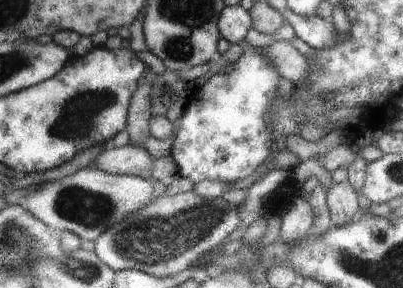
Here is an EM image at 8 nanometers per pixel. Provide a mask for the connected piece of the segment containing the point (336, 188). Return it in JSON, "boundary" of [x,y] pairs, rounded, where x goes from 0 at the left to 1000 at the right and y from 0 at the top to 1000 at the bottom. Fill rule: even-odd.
{"boundary":[[[859,625],[819,639],[806,674],[806,708],[819,740],[819,788],[849,785],[868,757],[886,753],[888,674]]]}

